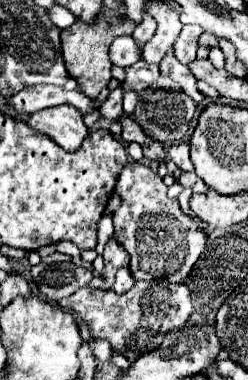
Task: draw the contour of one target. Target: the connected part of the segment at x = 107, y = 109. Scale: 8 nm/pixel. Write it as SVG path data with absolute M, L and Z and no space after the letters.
M118 85L116 89L110 91L108 99L100 107L100 115L108 121L114 121L122 115L122 95L124 95L124 85Z

